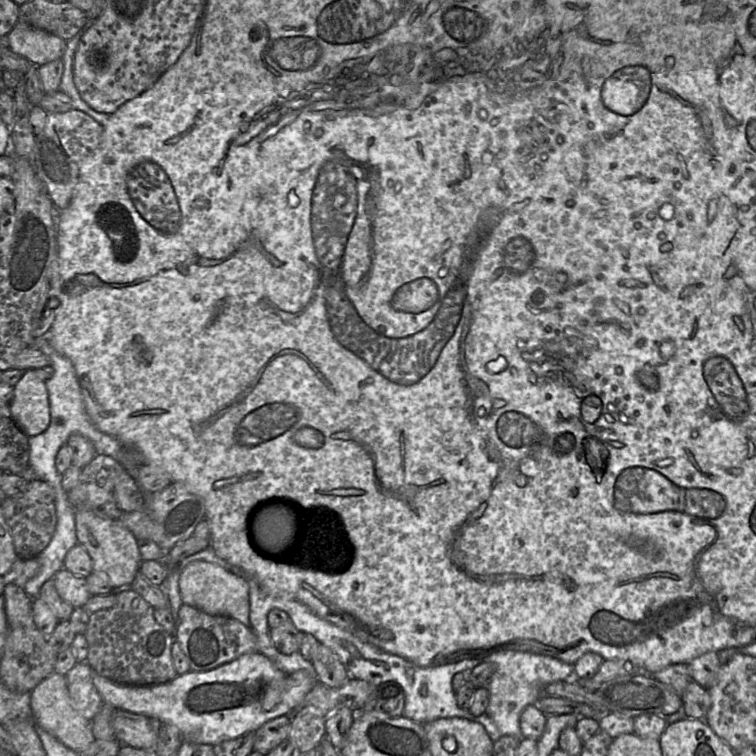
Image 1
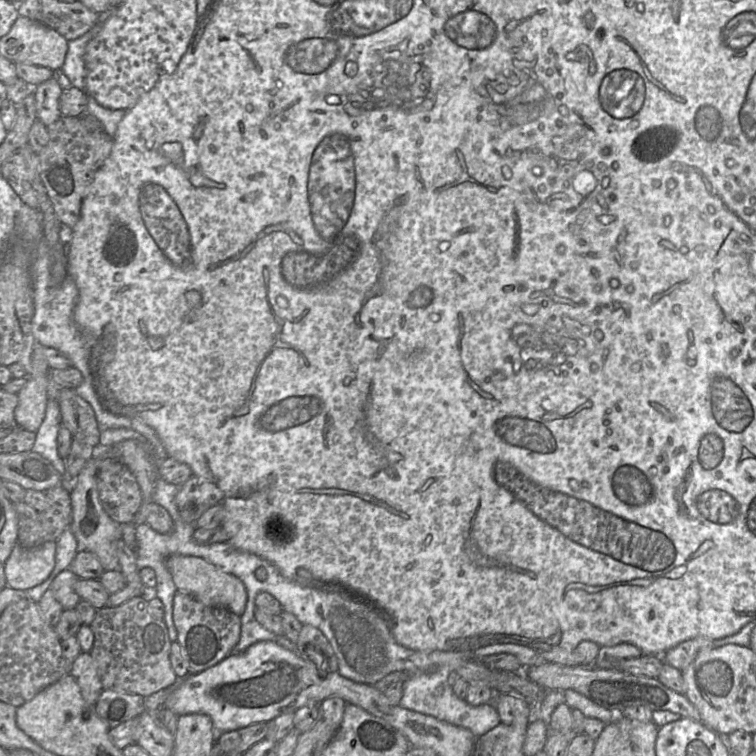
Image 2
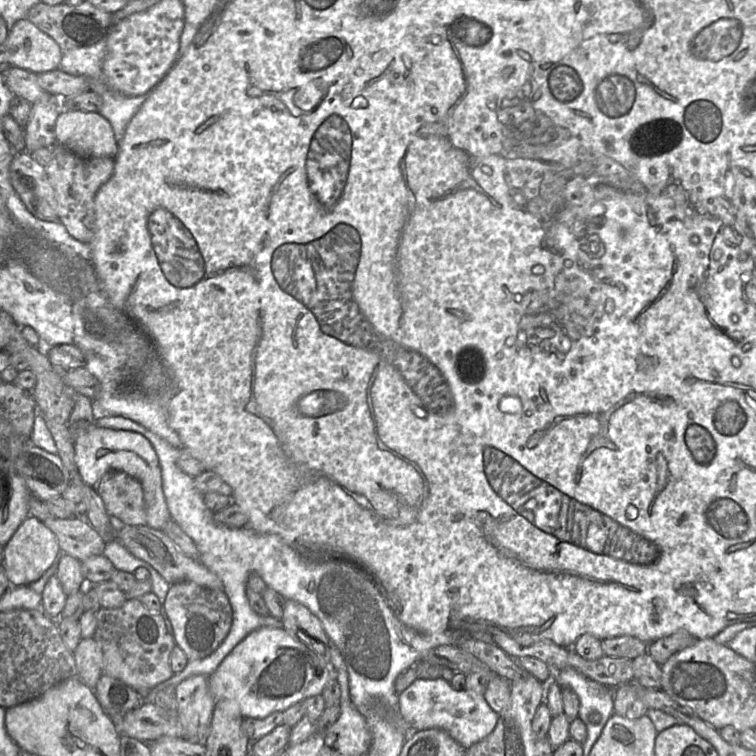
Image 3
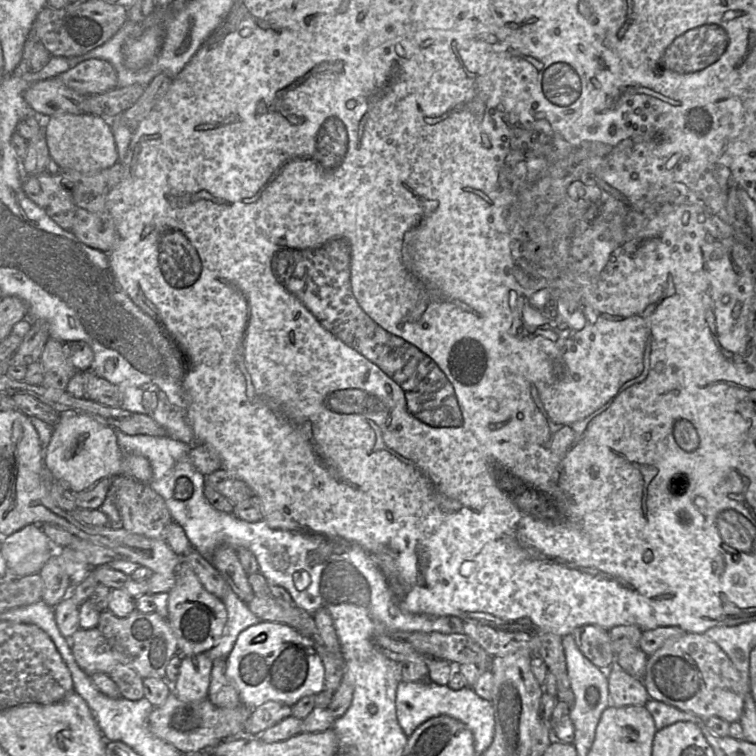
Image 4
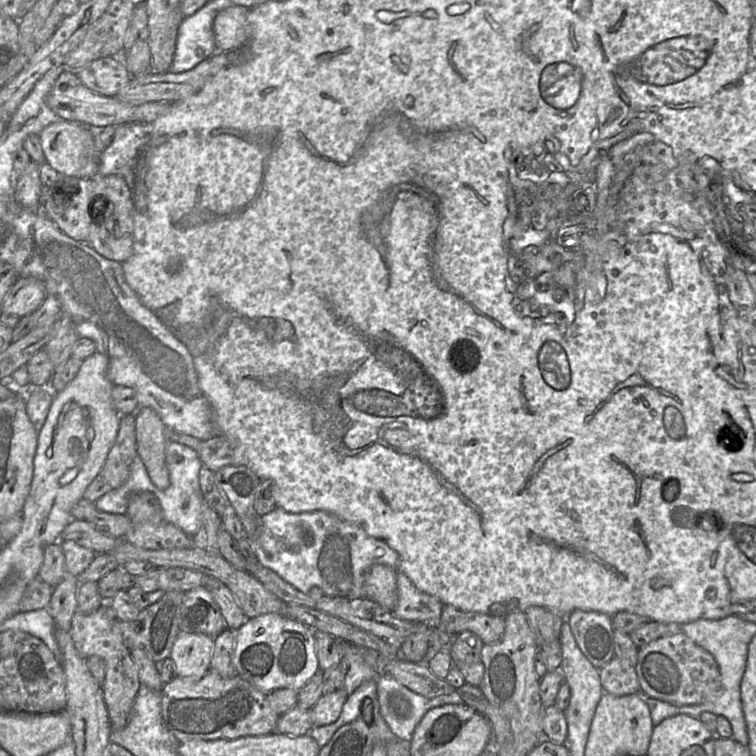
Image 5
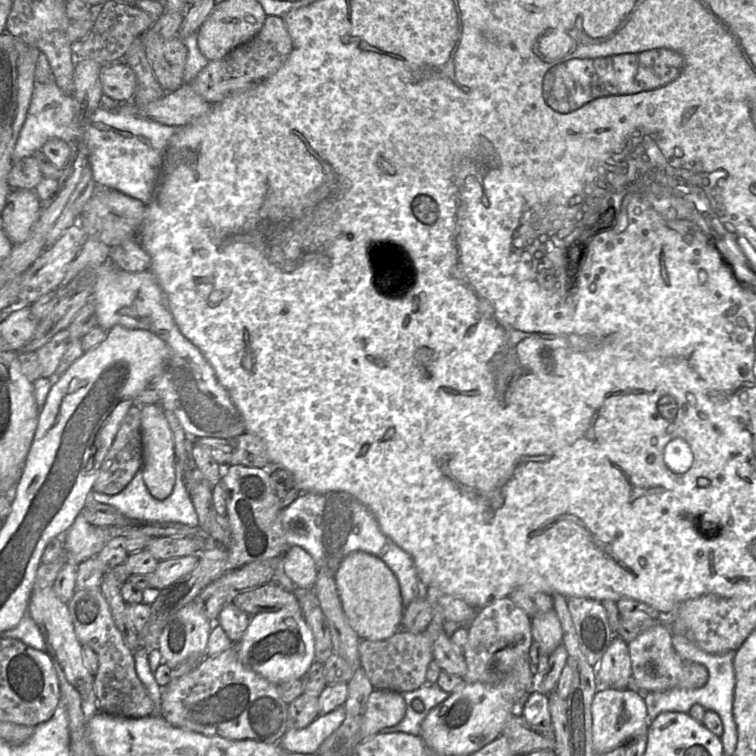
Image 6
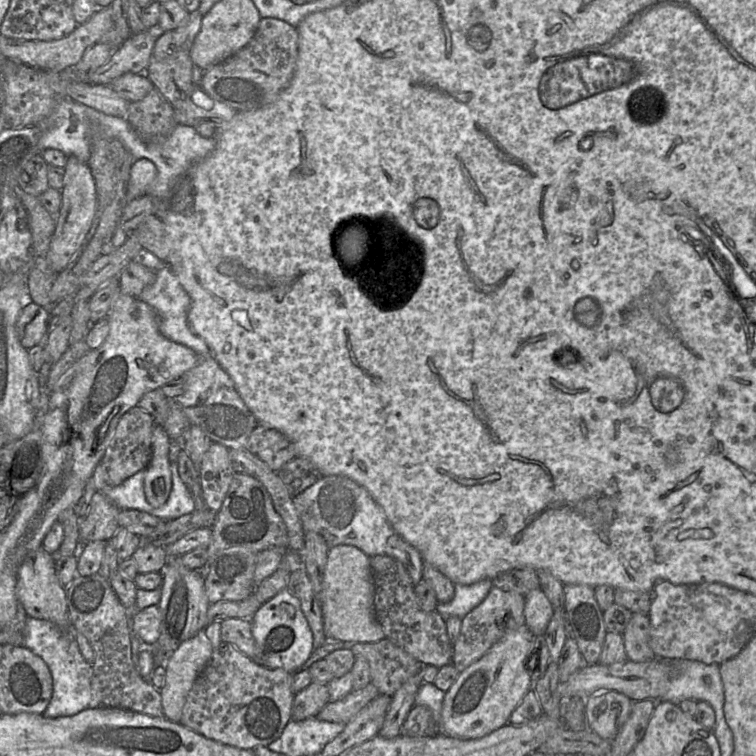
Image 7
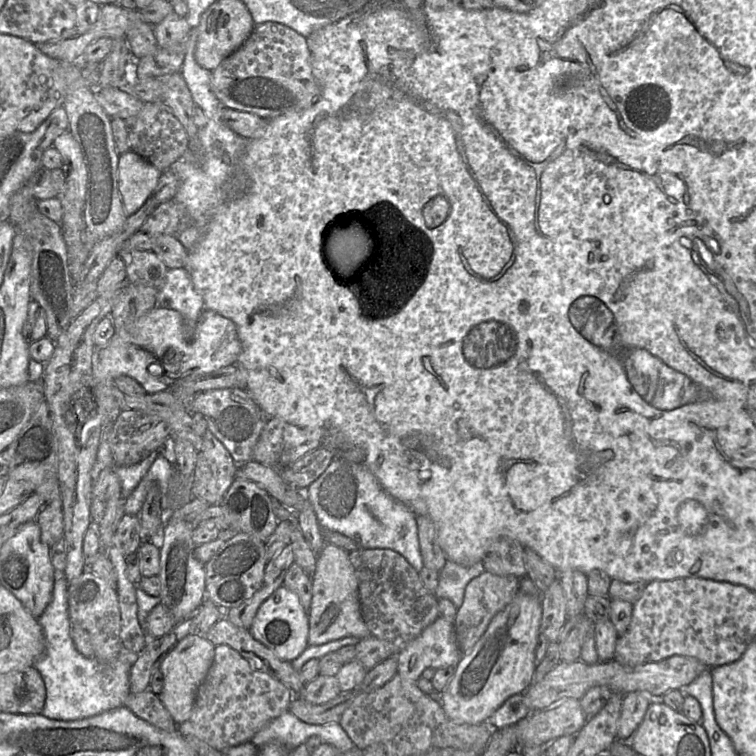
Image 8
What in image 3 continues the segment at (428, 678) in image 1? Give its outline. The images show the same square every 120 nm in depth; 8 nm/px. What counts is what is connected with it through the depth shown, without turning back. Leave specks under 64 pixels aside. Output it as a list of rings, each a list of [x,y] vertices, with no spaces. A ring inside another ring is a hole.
[[[441,677],[417,678],[399,695],[398,711],[413,730],[444,730],[465,749],[488,736],[495,729],[499,718],[482,695],[468,690],[457,691]]]

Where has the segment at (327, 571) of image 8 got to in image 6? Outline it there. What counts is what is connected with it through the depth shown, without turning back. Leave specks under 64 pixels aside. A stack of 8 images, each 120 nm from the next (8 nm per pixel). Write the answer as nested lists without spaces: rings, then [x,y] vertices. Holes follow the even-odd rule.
[[[352,552],[341,562],[334,580],[348,622],[360,639],[385,640],[402,628],[404,607],[399,580],[380,558]]]

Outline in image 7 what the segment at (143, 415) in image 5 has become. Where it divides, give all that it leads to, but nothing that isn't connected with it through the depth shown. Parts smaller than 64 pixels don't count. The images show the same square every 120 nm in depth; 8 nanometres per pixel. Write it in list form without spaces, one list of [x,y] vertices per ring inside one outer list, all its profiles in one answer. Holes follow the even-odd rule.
[[[155,424],[152,434],[152,456],[144,479],[146,499],[154,508],[166,503],[172,488],[170,443],[171,440],[163,427]]]

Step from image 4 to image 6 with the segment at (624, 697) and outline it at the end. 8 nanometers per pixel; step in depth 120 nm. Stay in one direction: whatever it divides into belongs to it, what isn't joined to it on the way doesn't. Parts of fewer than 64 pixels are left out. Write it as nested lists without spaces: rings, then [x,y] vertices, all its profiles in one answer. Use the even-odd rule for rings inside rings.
[[[614,636],[607,651],[596,668],[600,686],[626,689],[632,677],[628,646],[619,636]]]

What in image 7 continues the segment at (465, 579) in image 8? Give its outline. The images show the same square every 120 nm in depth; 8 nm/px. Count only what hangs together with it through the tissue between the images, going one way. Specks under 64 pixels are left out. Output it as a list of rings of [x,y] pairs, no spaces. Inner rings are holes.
[[[483,579],[473,584],[455,584],[454,597],[448,603],[437,603],[436,611],[445,621],[450,616],[462,619],[479,605],[493,587],[490,579]]]

